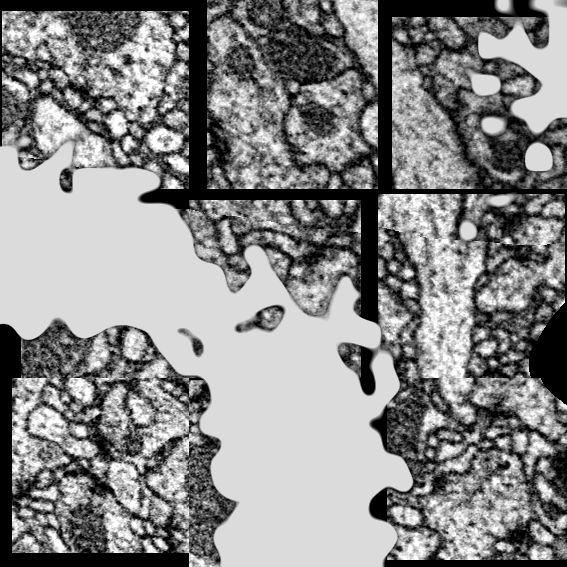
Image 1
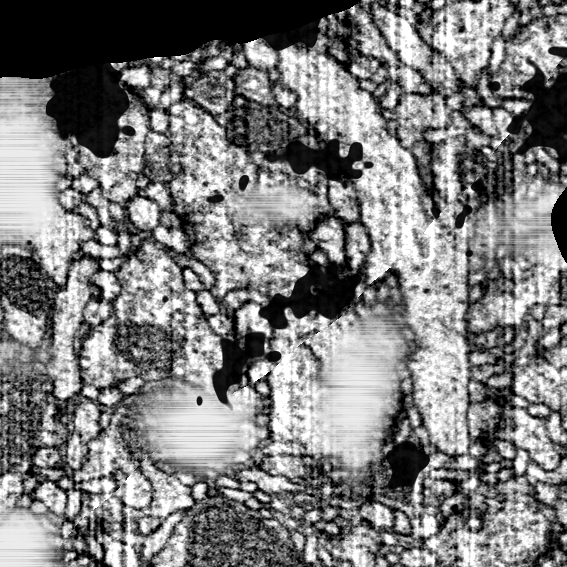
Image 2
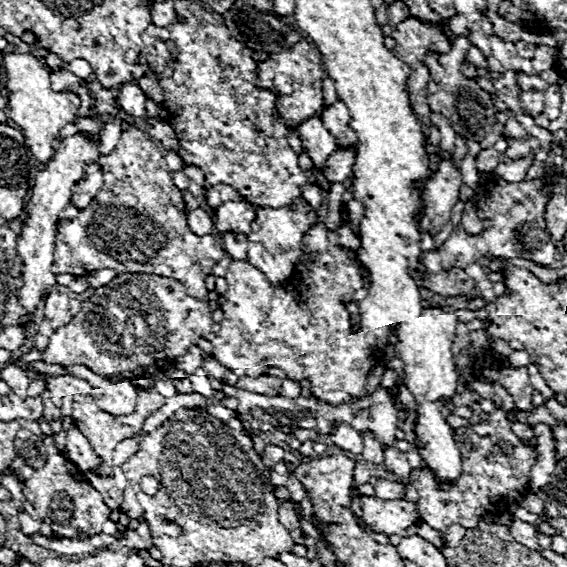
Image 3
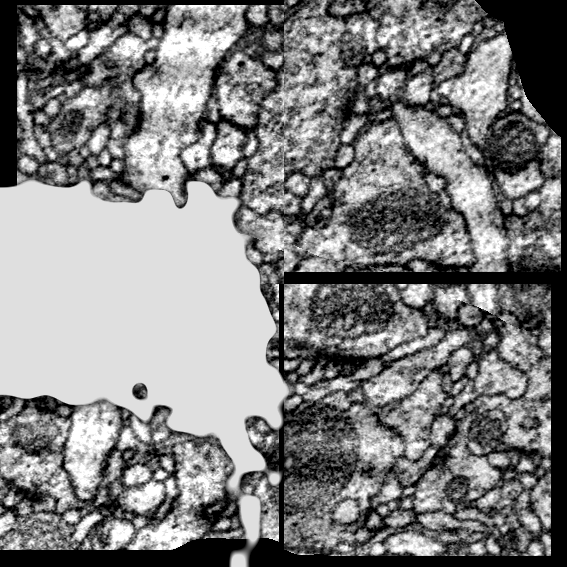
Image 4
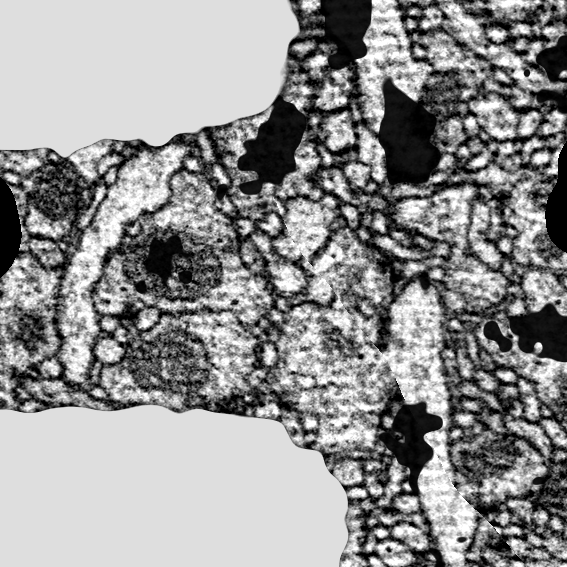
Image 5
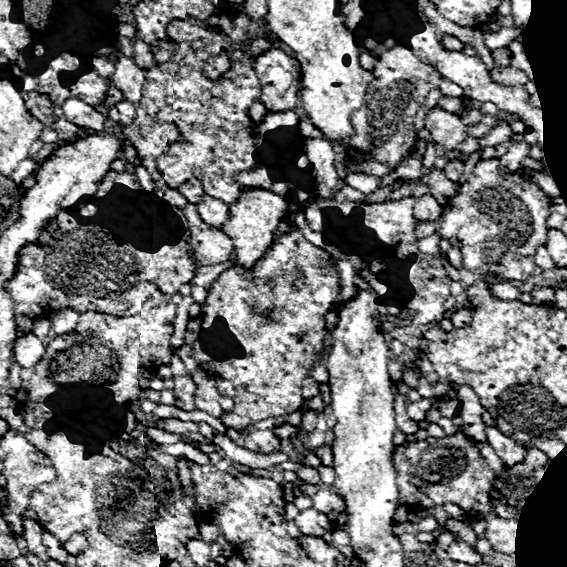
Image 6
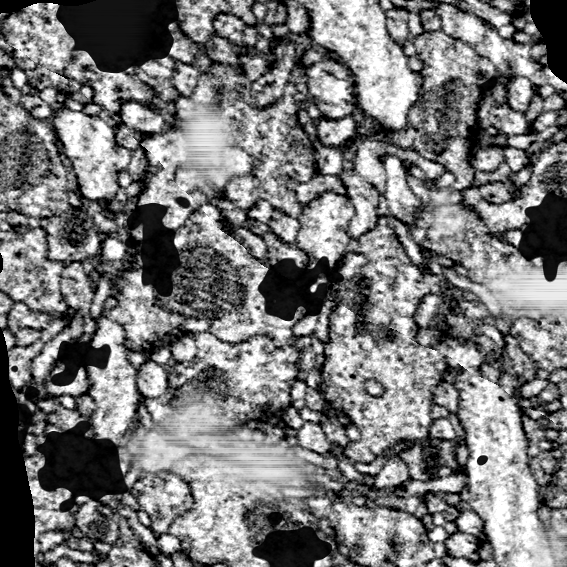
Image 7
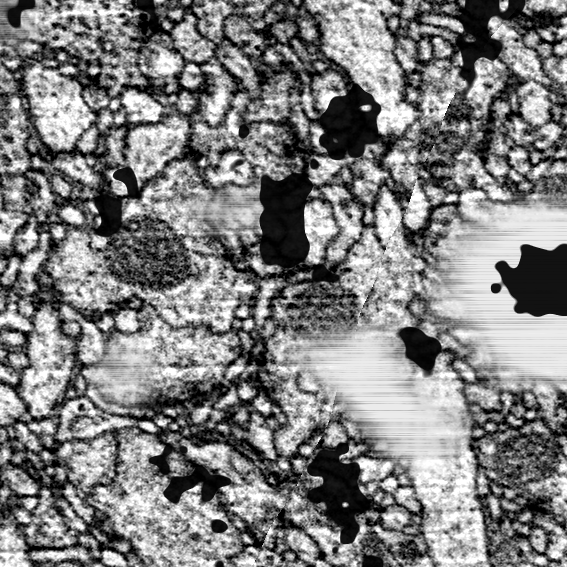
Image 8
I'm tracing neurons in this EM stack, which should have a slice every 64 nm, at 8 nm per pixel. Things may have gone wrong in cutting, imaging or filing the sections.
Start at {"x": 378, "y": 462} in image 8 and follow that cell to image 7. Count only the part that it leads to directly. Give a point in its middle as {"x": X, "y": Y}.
{"x": 433, "y": 505}

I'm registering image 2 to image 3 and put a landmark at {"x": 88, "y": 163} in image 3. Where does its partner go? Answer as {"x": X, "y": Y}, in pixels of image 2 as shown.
{"x": 103, "y": 274}

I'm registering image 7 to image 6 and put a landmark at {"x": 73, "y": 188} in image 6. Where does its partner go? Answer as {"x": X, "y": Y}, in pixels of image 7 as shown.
{"x": 173, "y": 215}

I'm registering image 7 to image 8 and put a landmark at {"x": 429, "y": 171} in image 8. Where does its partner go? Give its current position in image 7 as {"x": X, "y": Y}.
{"x": 423, "y": 176}

